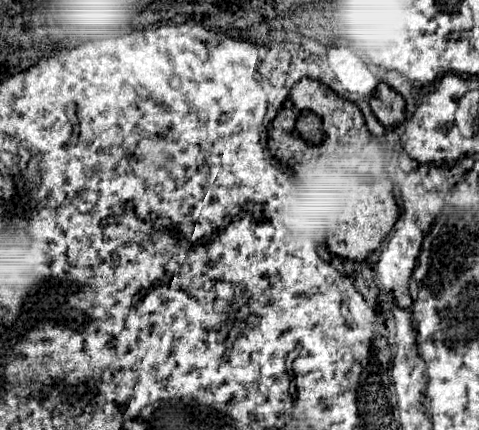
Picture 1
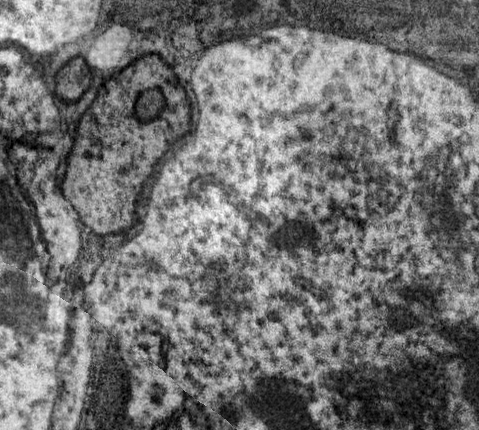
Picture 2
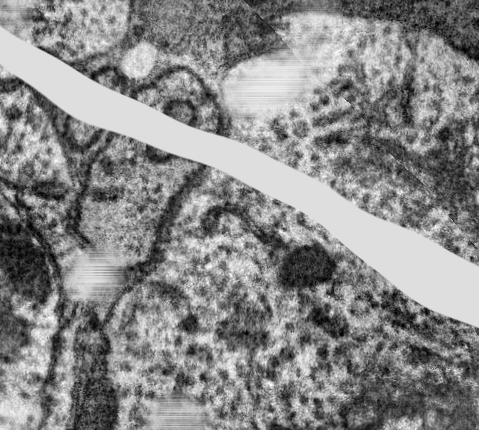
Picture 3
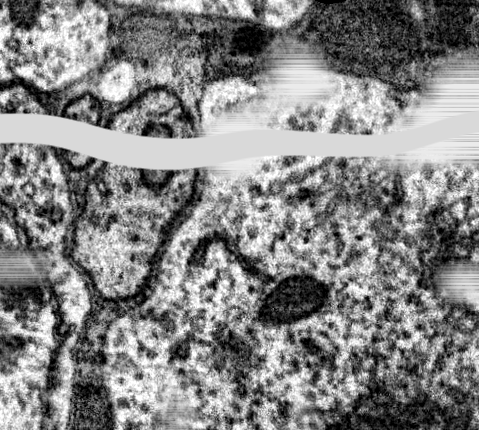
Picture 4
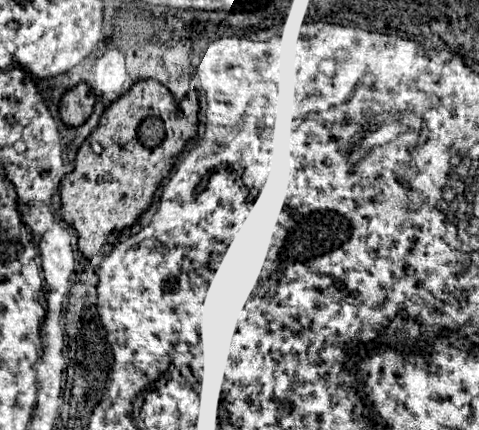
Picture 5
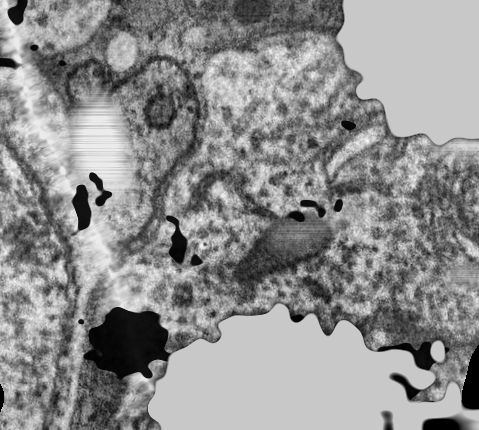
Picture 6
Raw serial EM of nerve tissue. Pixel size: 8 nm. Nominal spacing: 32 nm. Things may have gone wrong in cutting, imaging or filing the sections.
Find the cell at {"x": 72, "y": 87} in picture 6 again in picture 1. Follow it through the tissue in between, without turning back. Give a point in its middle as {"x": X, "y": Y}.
{"x": 389, "y": 108}

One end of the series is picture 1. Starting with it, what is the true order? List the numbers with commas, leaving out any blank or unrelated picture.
1, 2, 3, 4, 5, 6

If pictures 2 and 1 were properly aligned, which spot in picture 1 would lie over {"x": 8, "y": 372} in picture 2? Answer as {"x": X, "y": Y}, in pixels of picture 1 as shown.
{"x": 474, "y": 384}

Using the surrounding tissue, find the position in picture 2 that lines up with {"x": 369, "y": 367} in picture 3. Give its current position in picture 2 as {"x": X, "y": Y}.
{"x": 354, "y": 331}

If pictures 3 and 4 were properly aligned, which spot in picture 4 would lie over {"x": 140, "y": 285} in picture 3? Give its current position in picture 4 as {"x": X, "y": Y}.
{"x": 130, "y": 313}

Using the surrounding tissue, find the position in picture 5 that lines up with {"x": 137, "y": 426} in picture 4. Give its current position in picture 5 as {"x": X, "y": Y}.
{"x": 139, "y": 366}

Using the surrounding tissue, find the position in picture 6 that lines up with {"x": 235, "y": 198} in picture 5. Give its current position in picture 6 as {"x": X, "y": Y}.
{"x": 237, "y": 207}

